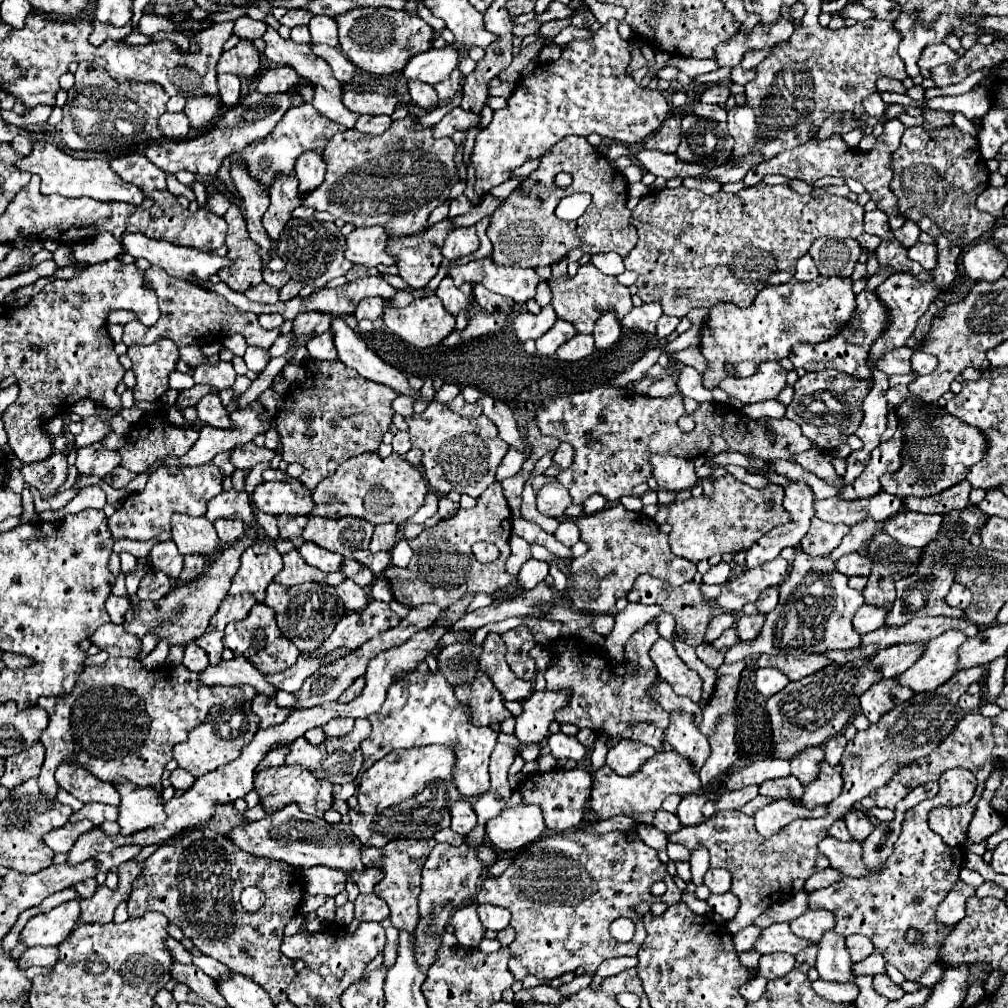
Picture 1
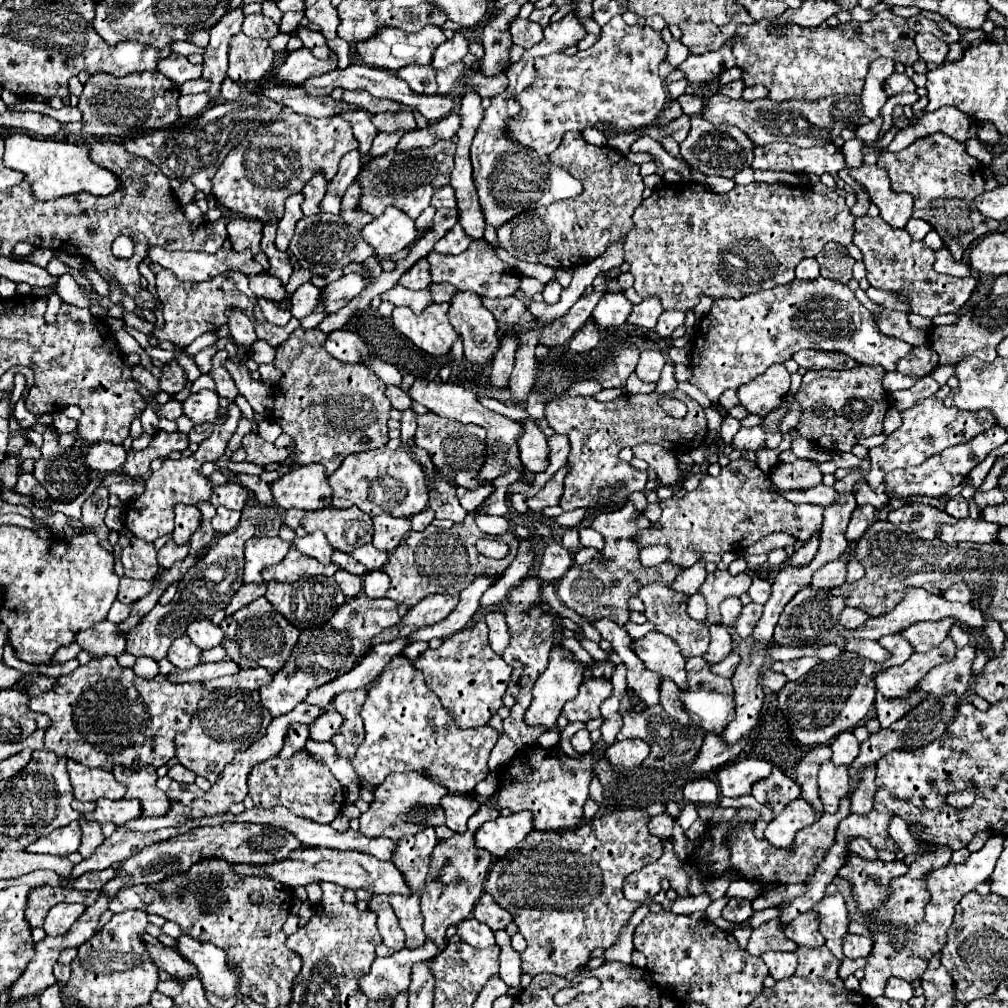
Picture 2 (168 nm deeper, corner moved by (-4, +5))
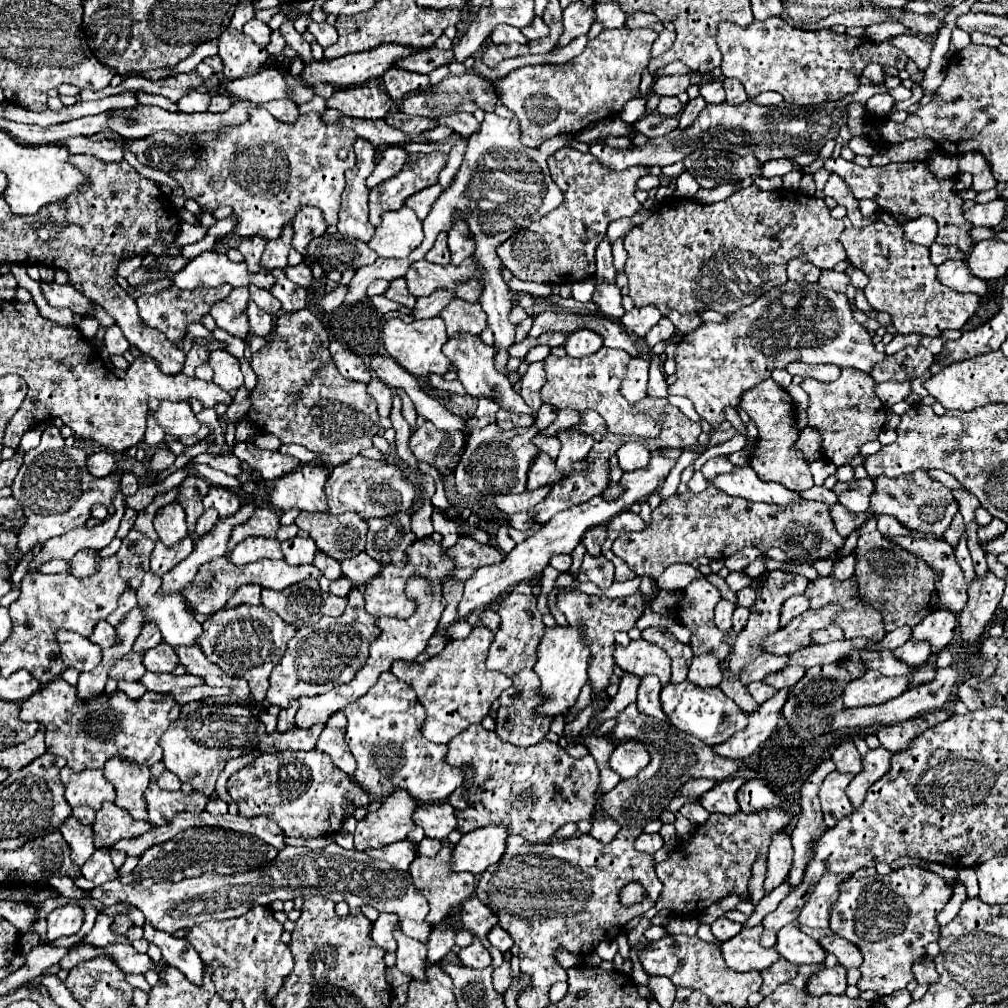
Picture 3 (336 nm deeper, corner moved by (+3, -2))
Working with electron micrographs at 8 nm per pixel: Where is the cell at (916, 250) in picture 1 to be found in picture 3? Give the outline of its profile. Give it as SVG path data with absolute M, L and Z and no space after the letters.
M945 261L937 269L939 269L937 279L953 291L963 291L963 293L971 291L977 293L979 297L987 293L987 283L983 279L977 279L975 275L969 277L969 267L963 261Z

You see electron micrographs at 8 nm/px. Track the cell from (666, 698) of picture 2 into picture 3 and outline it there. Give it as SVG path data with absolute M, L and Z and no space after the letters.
M643 675L639 681L639 711L653 715L657 719L667 719L661 705L659 705L659 693L661 693L661 683L655 675Z

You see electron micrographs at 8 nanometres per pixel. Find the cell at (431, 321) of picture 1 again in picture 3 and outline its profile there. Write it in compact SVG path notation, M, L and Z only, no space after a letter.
M441 317L421 319L411 325L405 325L401 319L389 319L383 327L383 345L387 353L415 377L429 377L431 373L437 373L437 375L447 373L451 363L441 351L445 341L447 341L447 333L445 333L445 323Z

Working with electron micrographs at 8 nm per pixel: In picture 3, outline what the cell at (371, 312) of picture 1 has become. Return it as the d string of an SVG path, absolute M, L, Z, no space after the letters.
M437 289L429 297L419 297L417 305L413 309L413 317L415 319L437 317L451 303L451 299L455 299L455 295L449 289Z

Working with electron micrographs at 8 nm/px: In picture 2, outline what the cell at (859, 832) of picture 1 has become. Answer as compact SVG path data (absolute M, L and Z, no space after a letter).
M866 768L866 772L862 774L862 780L856 788L856 792L852 794L850 802L852 802L852 808L850 812L852 814L858 814L858 816L866 816L870 810L872 810L872 802L874 802L874 792L876 792L876 786L874 786L874 778L876 778L876 768Z

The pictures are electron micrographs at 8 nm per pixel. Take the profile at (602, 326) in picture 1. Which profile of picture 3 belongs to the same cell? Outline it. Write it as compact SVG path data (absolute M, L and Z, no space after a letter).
M595 279L593 301L599 305L601 315L619 319L625 313L625 309L621 307L621 289L617 287L617 283Z

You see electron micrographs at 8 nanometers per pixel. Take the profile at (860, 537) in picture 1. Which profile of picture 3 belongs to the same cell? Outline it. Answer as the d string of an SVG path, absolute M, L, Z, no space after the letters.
M837 503L831 507L831 519L833 519L839 535L849 537L853 531L857 531L867 521L867 513L851 513L843 505Z

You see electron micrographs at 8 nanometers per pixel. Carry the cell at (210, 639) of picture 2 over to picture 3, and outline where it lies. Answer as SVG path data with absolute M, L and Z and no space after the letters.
M149 571L149 575L145 575L141 587L137 589L137 607L143 611L143 625L153 621L159 627L159 631L163 635L163 641L173 645L173 647L195 643L195 639L203 633L203 629L195 621L195 617L187 611L185 597L181 593L169 593L169 595L161 597L159 591L161 591L161 577L157 577Z

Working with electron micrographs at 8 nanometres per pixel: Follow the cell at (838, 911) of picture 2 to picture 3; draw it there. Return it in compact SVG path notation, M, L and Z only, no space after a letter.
M823 875L817 883L813 895L807 899L799 913L799 923L807 927L829 927L831 905L839 897L839 885L849 879L849 875Z

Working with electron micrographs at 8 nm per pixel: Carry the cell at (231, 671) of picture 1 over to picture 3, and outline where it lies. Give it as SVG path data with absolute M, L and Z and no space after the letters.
M145 673L139 683L145 685L147 691L155 691L155 693L169 693L175 687L195 687L195 685L203 685L203 679L195 677L195 675L181 675L175 677L171 673Z

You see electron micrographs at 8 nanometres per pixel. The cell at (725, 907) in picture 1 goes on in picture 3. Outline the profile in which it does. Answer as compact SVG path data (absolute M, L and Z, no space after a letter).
M719 917L719 919L717 919L717 921L713 921L713 925L711 925L711 931L713 931L713 935L715 935L717 943L723 943L723 941L727 941L727 939L735 937L741 929L743 929L743 927L741 927L741 923L729 921L727 917Z

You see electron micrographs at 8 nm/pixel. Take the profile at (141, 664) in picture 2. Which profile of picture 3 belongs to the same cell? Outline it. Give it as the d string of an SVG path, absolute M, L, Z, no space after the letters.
M119 681L117 683L117 691L127 695L129 699L141 699L141 695L145 693L145 687L141 687L139 681L133 681L133 683L127 683L127 681Z

